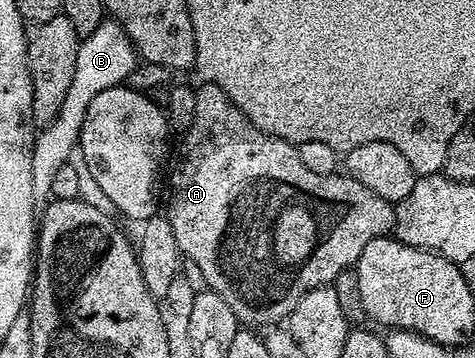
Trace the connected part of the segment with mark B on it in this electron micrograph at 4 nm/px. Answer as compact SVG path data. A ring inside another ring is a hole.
M106 18L91 35L84 37L77 45L75 58L75 78L71 78L71 90L67 90L67 98L63 98L63 106L59 106L59 114L50 124L44 125L33 137L33 153L31 154L31 194L34 209L44 209L49 203L53 191L51 182L55 173L74 159L81 143L83 118L87 118L87 106L95 94L103 94L103 90L111 90L124 85L129 76L137 68L139 57L133 43L127 38L116 20Z

